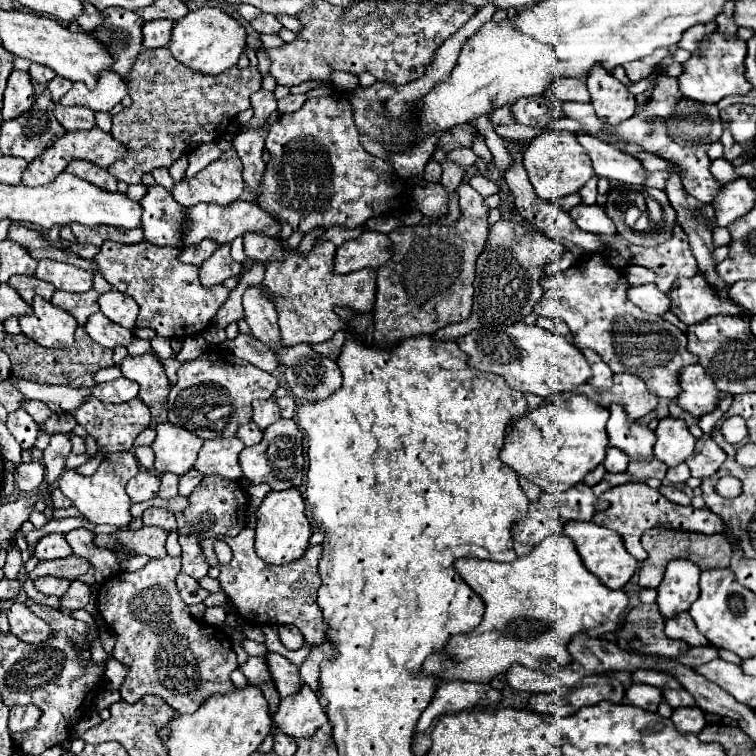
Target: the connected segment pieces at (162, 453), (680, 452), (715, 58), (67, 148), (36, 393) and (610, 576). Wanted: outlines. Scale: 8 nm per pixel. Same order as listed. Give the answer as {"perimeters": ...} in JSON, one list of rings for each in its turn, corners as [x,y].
{"perimeters":[[[[157,423],[155,431],[157,437],[151,445],[155,453],[155,471],[171,471],[179,477],[185,475],[193,467],[203,439],[173,423]]],[[[673,417],[661,419],[655,429],[655,435],[657,435],[655,455],[667,467],[675,467],[677,463],[683,463],[693,453],[695,437],[689,433],[687,423],[681,419],[673,419]]],[[[707,37],[705,43],[707,43],[705,51],[707,49],[711,49],[711,51],[707,51],[705,55],[699,55],[699,57],[691,55],[689,63],[687,61],[683,63],[683,73],[677,77],[679,91],[685,97],[701,101],[701,103],[719,103],[727,95],[745,95],[745,91],[751,91],[751,85],[743,75],[745,73],[743,61],[745,61],[745,55],[747,55],[745,41],[735,37],[735,39],[723,39],[717,45],[715,41],[711,41],[711,37]]],[[[95,127],[93,131],[73,131],[73,133],[65,133],[53,147],[49,147],[49,151],[43,151],[33,163],[27,165],[25,173],[23,173],[23,185],[27,187],[39,187],[39,185],[47,185],[51,181],[55,181],[55,177],[75,159],[83,159],[89,161],[97,167],[109,167],[111,163],[115,163],[119,157],[125,155],[125,147],[121,143],[117,143],[111,133],[101,131],[99,127]]],[[[27,379],[13,381],[13,385],[29,399],[43,401],[51,411],[73,411],[85,403],[85,397],[91,395],[89,389],[71,389],[65,385],[43,385]]],[[[567,523],[563,531],[573,543],[583,561],[583,565],[609,589],[623,589],[623,585],[633,577],[637,569],[637,561],[625,551],[621,537],[609,531],[607,527],[595,523]]]]}

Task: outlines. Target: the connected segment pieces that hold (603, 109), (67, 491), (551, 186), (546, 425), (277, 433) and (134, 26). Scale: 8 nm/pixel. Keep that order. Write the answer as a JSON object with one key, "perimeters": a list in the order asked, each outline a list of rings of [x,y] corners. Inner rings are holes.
{"perimeters":[[[[593,67],[589,73],[587,89],[597,117],[607,125],[619,125],[637,111],[635,97],[629,95],[627,87],[601,67]]],[[[131,451],[117,453],[117,455],[105,455],[97,473],[93,477],[81,477],[77,471],[67,469],[63,471],[59,479],[59,489],[67,499],[71,499],[73,507],[93,525],[115,525],[115,527],[127,527],[131,521],[131,499],[125,493],[125,485],[131,477],[135,477],[139,471],[137,459]]],[[[547,131],[535,137],[527,151],[523,153],[523,167],[529,175],[529,181],[537,193],[537,197],[545,201],[559,201],[571,193],[577,193],[591,177],[593,177],[593,167],[589,163],[589,157],[585,151],[581,151],[581,145],[577,143],[575,135],[569,131]]],[[[573,395],[563,405],[541,405],[525,417],[515,419],[509,427],[501,461],[517,475],[539,485],[545,493],[563,493],[581,483],[589,471],[603,463],[609,443],[605,431],[607,419],[609,411],[597,407],[597,403],[589,403],[589,399],[581,395]]],[[[279,419],[263,431],[263,443],[245,447],[239,455],[243,475],[253,483],[267,483],[273,491],[299,487],[303,481],[303,435],[293,419]]],[[[103,9],[103,25],[93,29],[93,35],[101,41],[101,45],[113,55],[113,65],[111,69],[119,73],[121,77],[129,75],[131,65],[135,63],[139,51],[143,51],[143,19],[139,13],[125,11],[125,9]]]]}

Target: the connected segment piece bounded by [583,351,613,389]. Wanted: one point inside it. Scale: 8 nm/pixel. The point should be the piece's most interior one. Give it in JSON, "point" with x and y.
{"point":[602,378]}

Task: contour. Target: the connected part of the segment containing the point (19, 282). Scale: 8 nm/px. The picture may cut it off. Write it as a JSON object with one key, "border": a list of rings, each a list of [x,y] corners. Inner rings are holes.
{"border":[[[15,275],[13,279],[7,281],[7,285],[13,287],[27,305],[31,305],[33,295],[41,295],[43,299],[49,301],[53,291],[55,291],[55,287],[51,283],[45,283],[45,281],[37,279],[37,277],[25,277],[25,275]]]}

